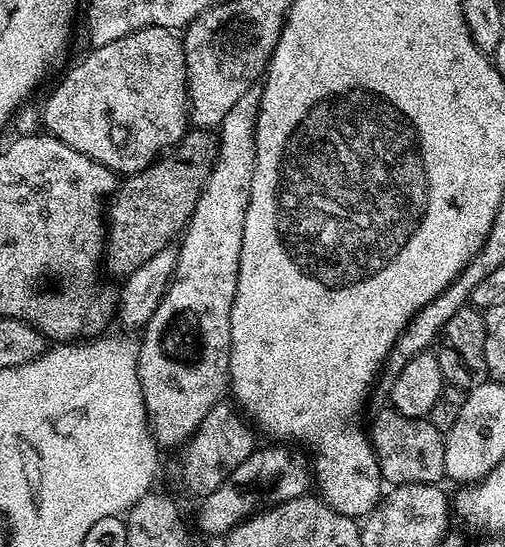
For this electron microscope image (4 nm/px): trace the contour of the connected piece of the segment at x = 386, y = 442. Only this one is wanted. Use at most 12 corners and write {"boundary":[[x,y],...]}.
{"boundary":[[382,408],[368,436],[383,482],[446,477],[444,434]]}

